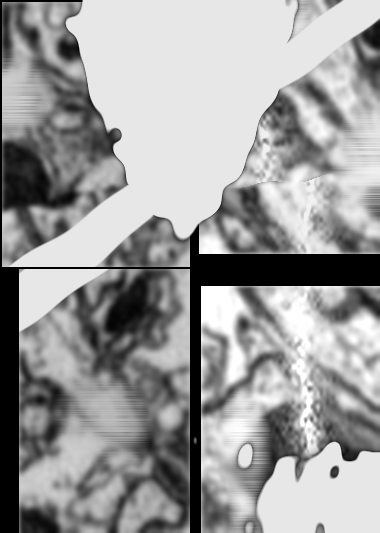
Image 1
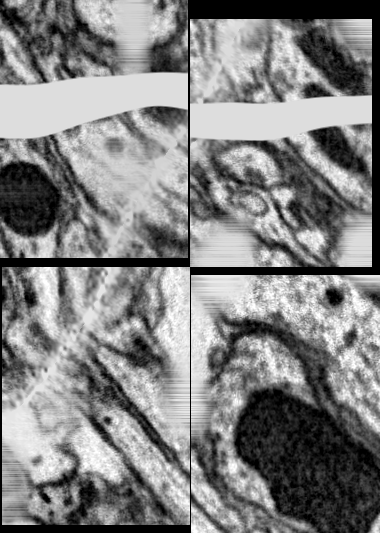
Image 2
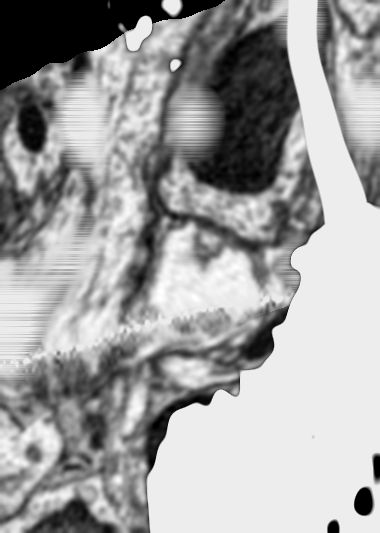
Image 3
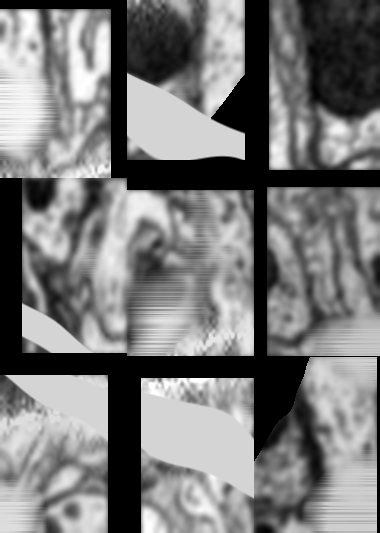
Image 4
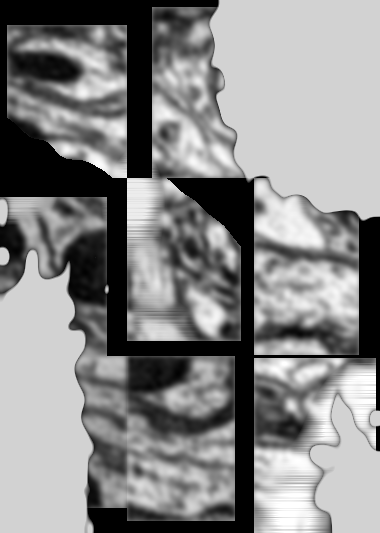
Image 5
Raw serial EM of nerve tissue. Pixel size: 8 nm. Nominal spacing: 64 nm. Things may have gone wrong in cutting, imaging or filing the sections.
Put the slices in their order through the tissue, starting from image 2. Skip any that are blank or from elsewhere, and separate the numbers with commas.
2, 5, 3, 4, 1

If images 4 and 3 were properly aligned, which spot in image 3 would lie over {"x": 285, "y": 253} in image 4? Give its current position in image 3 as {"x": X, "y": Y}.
{"x": 298, "y": 166}

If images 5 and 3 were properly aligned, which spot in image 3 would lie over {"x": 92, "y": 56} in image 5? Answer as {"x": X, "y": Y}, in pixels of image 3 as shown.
{"x": 48, "y": 153}

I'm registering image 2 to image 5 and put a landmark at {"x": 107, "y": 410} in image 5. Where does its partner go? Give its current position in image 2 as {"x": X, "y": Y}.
{"x": 176, "y": 479}

